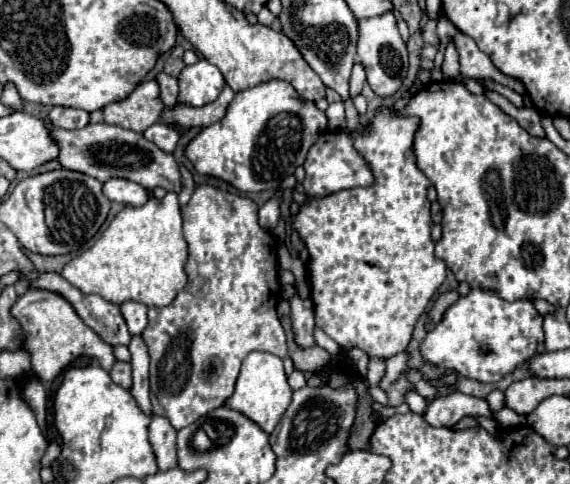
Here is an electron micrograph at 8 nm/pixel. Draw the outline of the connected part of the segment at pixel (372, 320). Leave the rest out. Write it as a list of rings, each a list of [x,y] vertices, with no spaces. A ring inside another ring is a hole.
[[[380,109],[364,133],[352,133],[354,147],[374,171],[374,185],[344,189],[324,197],[308,197],[298,213],[292,215],[292,229],[298,231],[308,249],[308,281],[316,327],[326,331],[340,347],[356,345],[370,357],[380,359],[388,359],[408,347],[418,317],[426,311],[432,295],[446,279],[446,265],[434,259],[434,241],[430,237],[432,219],[426,197],[430,181],[416,167],[412,151],[416,129],[416,117],[400,117],[392,115],[390,109]]]

